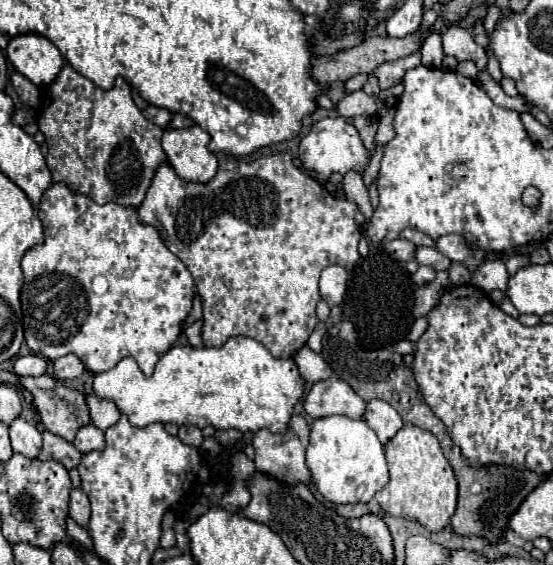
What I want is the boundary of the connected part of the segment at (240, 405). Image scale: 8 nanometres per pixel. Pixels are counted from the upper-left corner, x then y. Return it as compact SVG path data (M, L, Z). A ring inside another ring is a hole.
M231 336L219 348L173 346L157 362L155 372L151 376L145 376L133 358L123 358L115 368L95 376L93 390L99 398L115 400L119 410L125 412L129 422L137 428L143 428L153 422L173 422L177 426L193 424L197 428L205 428L207 424L211 424L217 430L235 428L241 432L257 432L261 428L267 428L273 434L281 434L285 432L285 428L289 428L289 420L295 414L295 406L303 396L305 380L293 358L273 358L269 350L257 340L247 336Z

